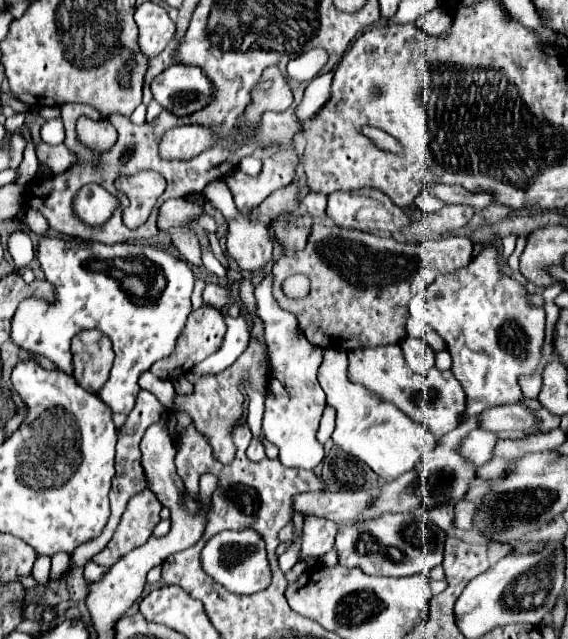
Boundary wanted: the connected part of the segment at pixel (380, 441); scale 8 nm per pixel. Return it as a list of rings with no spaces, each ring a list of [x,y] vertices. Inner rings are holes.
[[[327,349],[317,379],[327,395],[327,405],[335,409],[335,431],[333,431],[335,445],[341,447],[345,453],[359,457],[385,481],[393,481],[399,475],[411,471],[419,463],[419,457],[435,447],[435,437],[427,427],[411,421],[393,403],[383,401],[377,393],[369,391],[365,385],[351,383],[347,375],[345,351]]]

